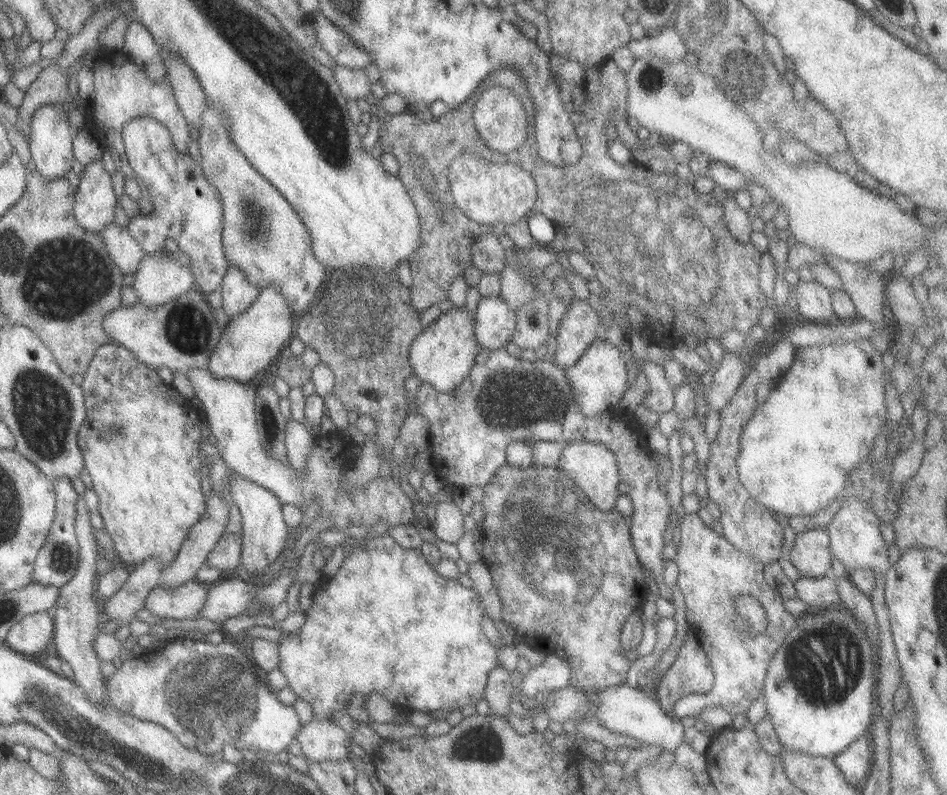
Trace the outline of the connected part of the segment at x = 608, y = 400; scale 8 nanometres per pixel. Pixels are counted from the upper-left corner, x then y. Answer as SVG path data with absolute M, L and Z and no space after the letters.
M596 340L587 346L573 366L562 369L562 371L571 388L573 401L579 407L579 413L583 417L598 416L614 408L621 400L621 395L627 390L625 361L621 353L607 341Z

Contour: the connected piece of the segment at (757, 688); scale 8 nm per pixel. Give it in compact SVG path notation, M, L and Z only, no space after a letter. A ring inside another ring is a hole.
M695 513L685 514L678 527L679 544L672 558L678 568L675 583L683 596L686 623L704 650L714 679L707 693L688 694L676 700L670 714L676 720L695 719L704 708L719 706L731 717L744 714L751 702L762 695L768 661L795 626L795 617L783 608L782 599L764 581L764 566L756 558L737 552ZM741 595L753 596L762 606L766 627L761 634L741 636L734 627L732 599Z

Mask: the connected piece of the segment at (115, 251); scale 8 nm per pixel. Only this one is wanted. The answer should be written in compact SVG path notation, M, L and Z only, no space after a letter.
M113 222L104 226L98 235L116 269L123 275L132 275L139 267L143 254L138 242L131 238L129 228L119 227Z

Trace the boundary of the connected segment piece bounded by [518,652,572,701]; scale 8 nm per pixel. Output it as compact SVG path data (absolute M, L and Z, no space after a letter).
M554 652L545 655L545 659L534 667L526 667L524 676L518 684L523 699L538 699L542 691L551 691L569 686L572 677L568 661L559 659Z

